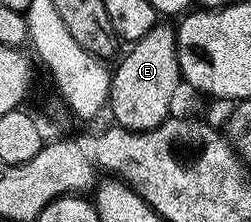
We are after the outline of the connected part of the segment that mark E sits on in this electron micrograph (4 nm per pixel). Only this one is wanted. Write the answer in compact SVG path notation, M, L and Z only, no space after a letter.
M172 23L154 24L143 38L128 45L129 53L112 69L108 111L113 111L116 127L129 132L150 132L165 120L170 119L173 99L177 96L177 87L183 81L177 57L177 30Z

